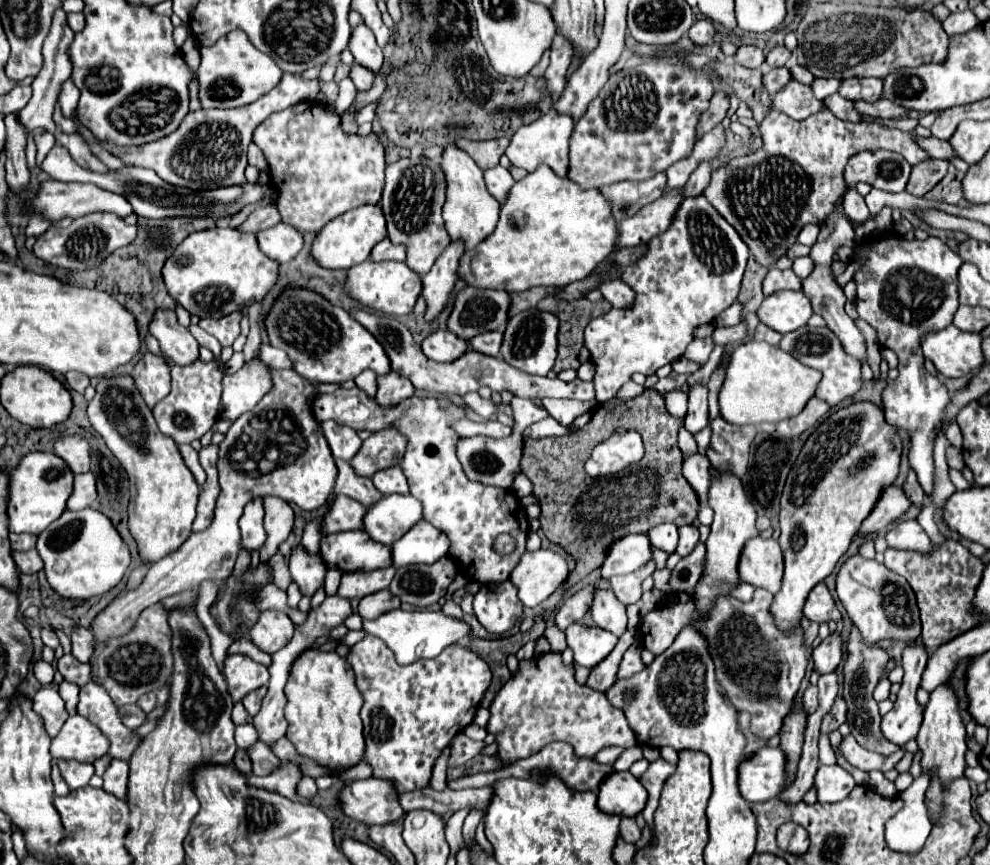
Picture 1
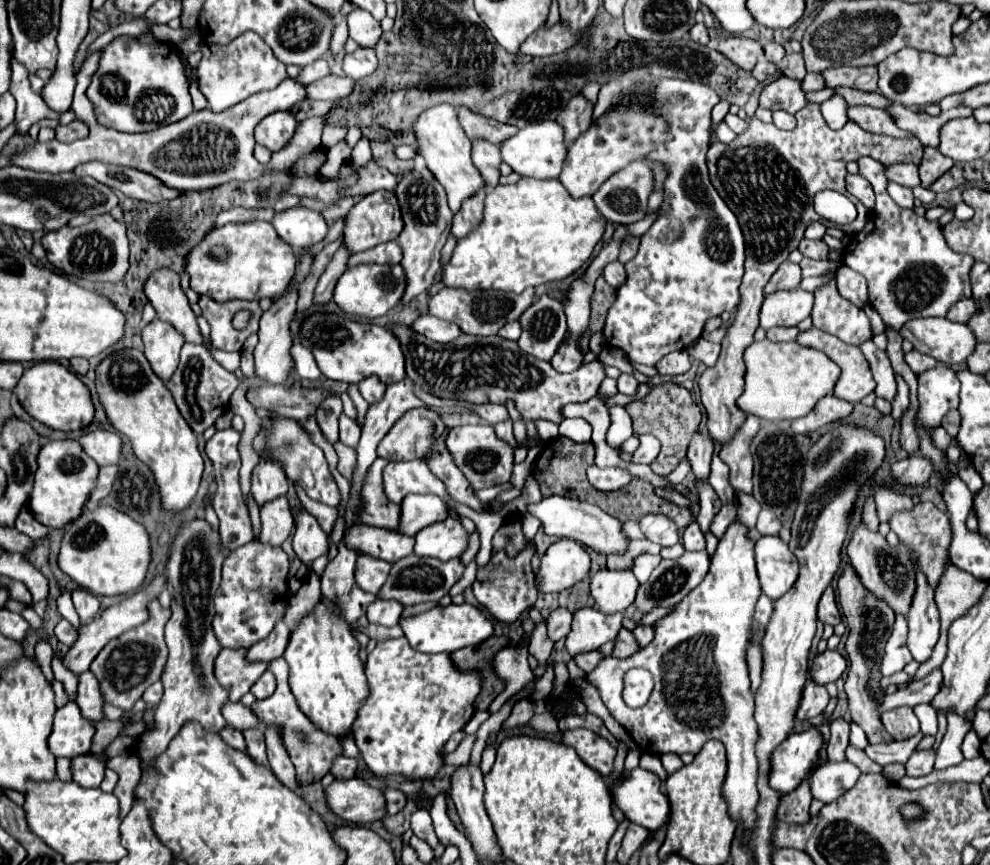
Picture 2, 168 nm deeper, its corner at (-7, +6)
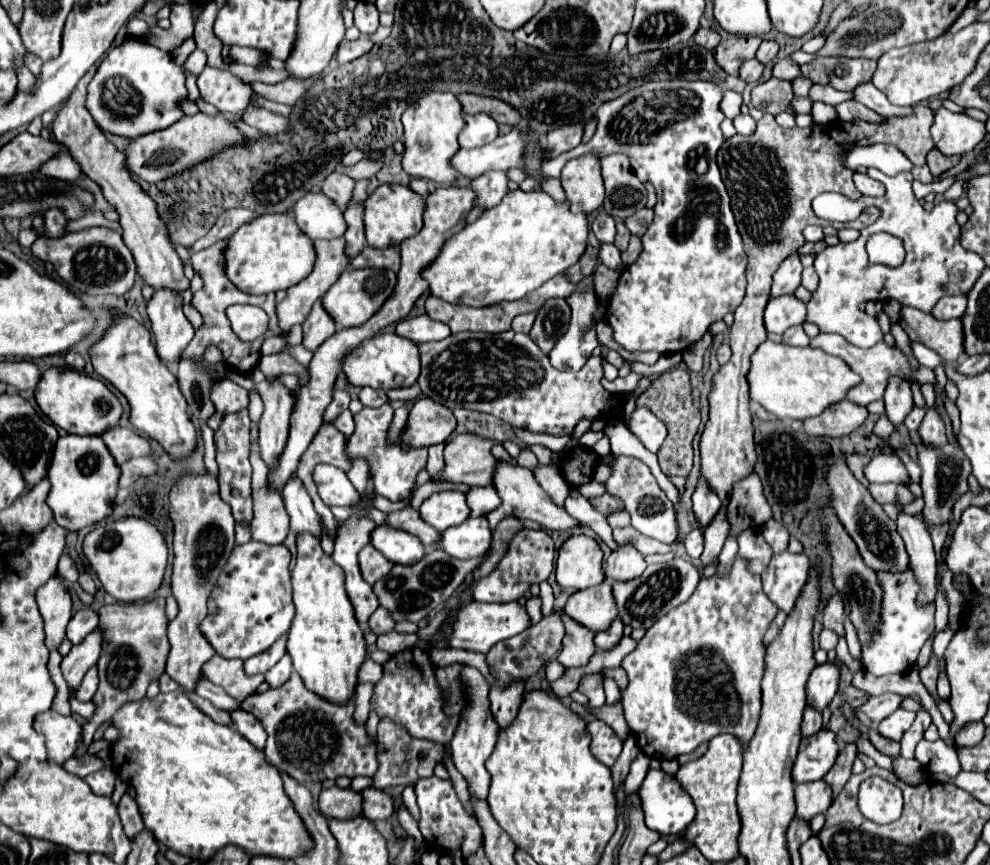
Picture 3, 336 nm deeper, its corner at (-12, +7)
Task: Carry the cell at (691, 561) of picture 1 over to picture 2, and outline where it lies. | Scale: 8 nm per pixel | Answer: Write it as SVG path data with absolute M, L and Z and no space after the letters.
M686 551L678 559L660 561L660 565L652 571L650 579L638 587L636 599L632 603L634 611L636 613L650 613L656 607L670 607L670 605L680 603L704 579L704 573L708 573L708 565L710 565L710 559L708 559L706 551L696 551L696 553Z

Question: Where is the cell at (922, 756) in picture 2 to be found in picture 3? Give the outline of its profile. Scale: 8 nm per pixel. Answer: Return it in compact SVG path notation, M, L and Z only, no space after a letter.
M941 738L935 742L921 740L921 744L917 744L917 750L915 750L915 760L927 772L933 772L933 774L943 772L949 776L957 776L957 772L961 770L957 752L949 744L945 744Z

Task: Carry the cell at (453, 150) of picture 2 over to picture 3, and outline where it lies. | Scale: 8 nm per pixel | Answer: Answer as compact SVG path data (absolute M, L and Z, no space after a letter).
M431 92L417 100L403 112L405 126L405 154L403 154L403 170L417 178L429 178L439 184L457 182L457 170L449 164L457 150L457 136L461 128L465 128L465 114L461 110L459 100L451 92Z

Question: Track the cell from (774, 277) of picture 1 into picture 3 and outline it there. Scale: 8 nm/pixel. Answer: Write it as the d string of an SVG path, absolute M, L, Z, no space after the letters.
M791 254L775 272L773 276L773 286L771 286L771 296L781 296L781 294L793 294L795 288L801 284L801 260L799 254Z

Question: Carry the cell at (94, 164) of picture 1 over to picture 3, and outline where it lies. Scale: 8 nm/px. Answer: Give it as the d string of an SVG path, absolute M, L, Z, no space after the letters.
M95 66L79 80L71 98L61 108L61 112L57 114L57 118L53 122L55 140L63 142L67 146L69 154L81 164L83 174L89 176L91 180L95 180L103 188L107 202L113 204L115 210L119 212L121 228L123 228L123 240L125 240L127 248L133 252L139 278L155 290L171 288L175 292L185 292L189 288L189 280L183 274L183 262L179 260L175 248L169 242L165 222L159 218L155 202L143 192L143 188L137 182L133 182L131 174L123 166L125 156L103 136L103 132L95 124L95 120L91 118L89 110L85 108L87 84L91 82L93 74L95 74Z

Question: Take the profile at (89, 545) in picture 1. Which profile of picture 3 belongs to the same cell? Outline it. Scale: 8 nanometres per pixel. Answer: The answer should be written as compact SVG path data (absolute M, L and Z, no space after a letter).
M125 516L113 522L101 522L93 528L83 540L83 554L89 560L91 568L97 572L105 592L109 592L119 602L135 602L149 598L163 580L167 564L167 544L163 534L151 522Z

